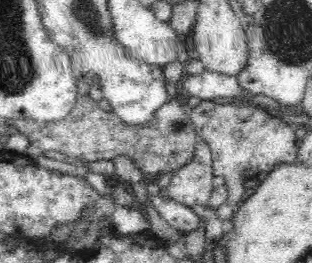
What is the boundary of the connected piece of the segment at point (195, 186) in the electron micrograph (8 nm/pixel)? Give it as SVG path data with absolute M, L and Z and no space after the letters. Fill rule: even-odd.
M199 139L192 161L173 172L166 197L186 207L206 206L214 189L214 176L211 149L203 139Z

